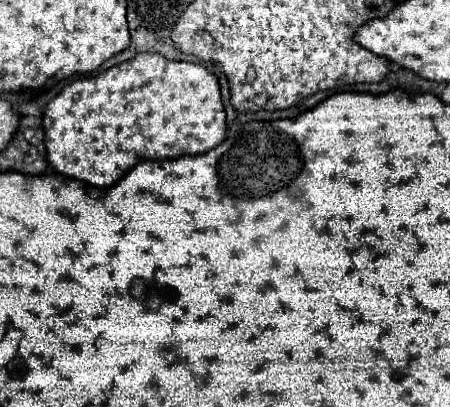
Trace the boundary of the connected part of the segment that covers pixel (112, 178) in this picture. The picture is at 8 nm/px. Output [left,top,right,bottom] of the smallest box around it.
[44,54,226,188]

